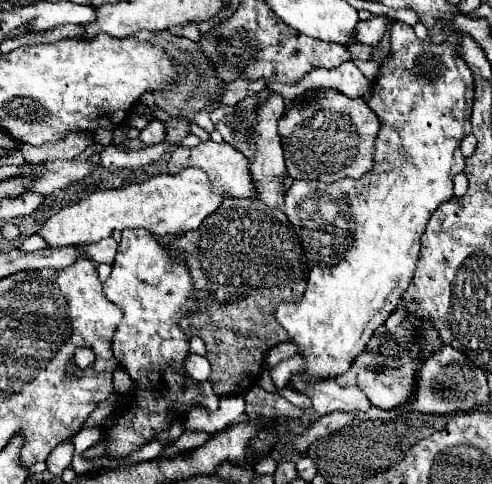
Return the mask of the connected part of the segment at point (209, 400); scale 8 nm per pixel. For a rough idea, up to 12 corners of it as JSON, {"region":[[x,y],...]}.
{"region":[[203,382],[203,404],[211,412],[219,406],[219,396],[209,382]]}

